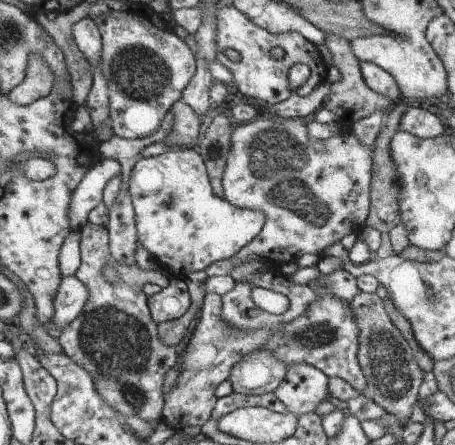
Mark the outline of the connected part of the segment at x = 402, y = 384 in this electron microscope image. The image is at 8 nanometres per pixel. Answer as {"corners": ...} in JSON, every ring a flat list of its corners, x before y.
{"corners":[[359,293,353,298,351,309,359,328,359,351,357,360,367,380,362,394,348,382,338,376,328,378,328,391,341,401,357,398,359,395,374,401,385,412,394,414,404,427,409,423,414,405,418,402,418,388,422,384,425,372,416,364,412,349,402,333,392,324,386,309,376,293]]}

